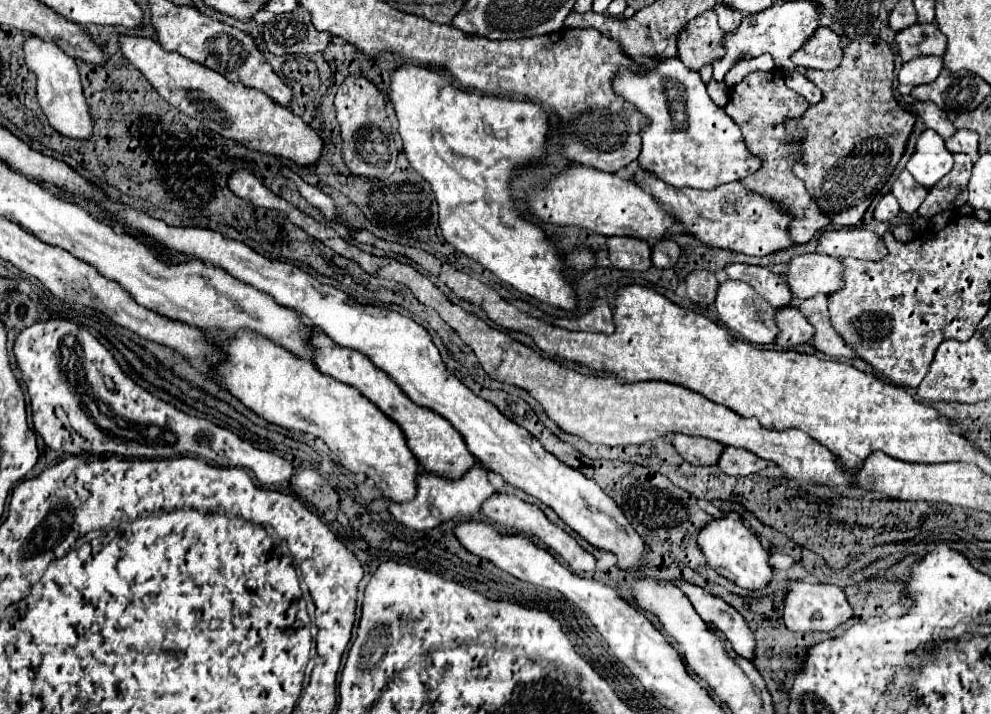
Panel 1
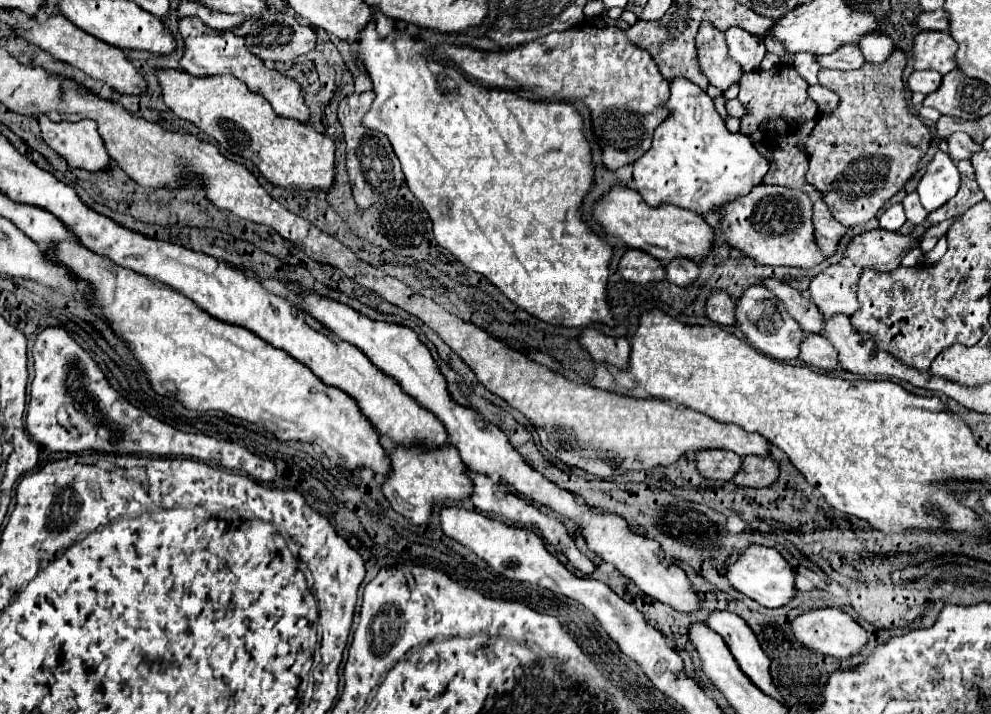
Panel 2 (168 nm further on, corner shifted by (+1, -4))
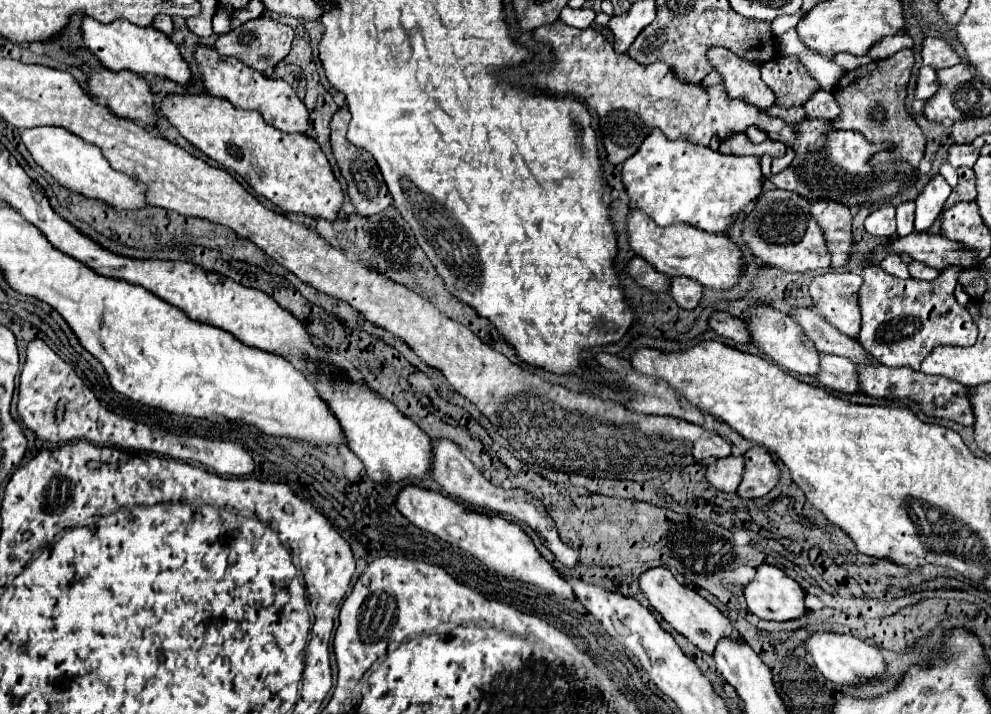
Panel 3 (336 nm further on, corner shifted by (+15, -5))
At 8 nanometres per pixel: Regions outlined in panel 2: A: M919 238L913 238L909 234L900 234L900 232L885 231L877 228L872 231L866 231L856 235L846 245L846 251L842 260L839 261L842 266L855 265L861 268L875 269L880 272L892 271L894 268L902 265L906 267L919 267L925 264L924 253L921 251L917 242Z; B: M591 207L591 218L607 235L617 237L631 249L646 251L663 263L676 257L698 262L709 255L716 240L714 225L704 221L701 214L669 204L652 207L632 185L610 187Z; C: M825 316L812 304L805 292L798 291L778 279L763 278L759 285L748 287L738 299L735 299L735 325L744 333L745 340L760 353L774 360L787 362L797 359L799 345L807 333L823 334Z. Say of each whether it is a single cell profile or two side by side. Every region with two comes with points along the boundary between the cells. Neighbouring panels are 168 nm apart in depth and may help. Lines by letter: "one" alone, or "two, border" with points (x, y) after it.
A: two, border (916, 243), (901, 259), (901, 264)
B: one
C: two, border (759, 285), (767, 288), (784, 305), (788, 313), (806, 333)

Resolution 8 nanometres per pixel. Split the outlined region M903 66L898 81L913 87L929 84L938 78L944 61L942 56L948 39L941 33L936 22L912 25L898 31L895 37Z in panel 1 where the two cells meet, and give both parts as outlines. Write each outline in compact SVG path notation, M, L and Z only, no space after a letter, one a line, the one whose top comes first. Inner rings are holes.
M935 21L906 27L897 32L895 41L903 64L922 56L942 57L948 43Z
M922 56L904 63L897 77L899 83L910 84L914 87L935 81L942 69L944 69L942 57Z

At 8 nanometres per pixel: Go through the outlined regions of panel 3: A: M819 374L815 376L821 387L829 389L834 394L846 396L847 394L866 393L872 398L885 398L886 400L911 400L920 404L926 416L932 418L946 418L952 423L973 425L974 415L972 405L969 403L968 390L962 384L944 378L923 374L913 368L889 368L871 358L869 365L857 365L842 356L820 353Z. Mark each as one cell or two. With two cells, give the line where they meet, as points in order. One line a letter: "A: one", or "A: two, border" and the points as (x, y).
A: two, border (857, 365), (858, 385), (863, 391)

